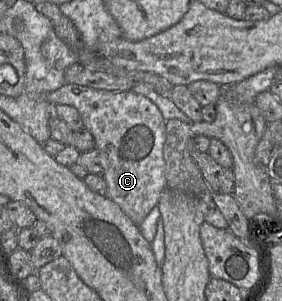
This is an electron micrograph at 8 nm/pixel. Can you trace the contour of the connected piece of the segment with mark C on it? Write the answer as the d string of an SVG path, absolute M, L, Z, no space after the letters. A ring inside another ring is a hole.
M64 84L47 95L48 102L54 107L58 104L74 107L80 114L84 127L93 135L95 147L103 155L102 174L107 192L105 197L120 206L130 220L140 225L167 188L163 148L166 141L166 120L159 108L149 98L133 91L107 91L78 84Z

